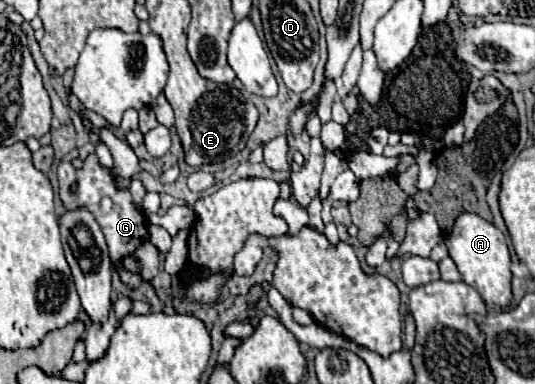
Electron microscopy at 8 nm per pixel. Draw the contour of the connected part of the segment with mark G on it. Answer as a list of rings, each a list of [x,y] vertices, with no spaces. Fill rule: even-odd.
[[[95,153],[87,155],[87,159],[83,161],[83,167],[79,171],[73,169],[73,165],[69,161],[61,161],[59,167],[57,167],[57,175],[59,175],[59,193],[61,193],[61,201],[63,201],[63,207],[69,211],[69,209],[89,209],[93,213],[93,217],[97,219],[105,239],[107,239],[107,245],[109,245],[109,257],[113,261],[113,267],[117,269],[121,281],[129,287],[129,289],[137,289],[143,285],[143,277],[139,273],[133,273],[133,271],[127,271],[123,267],[123,259],[133,255],[133,251],[143,243],[147,241],[147,217],[145,213],[133,203],[133,197],[129,193],[129,189],[121,189],[117,187],[115,183],[115,177],[111,173],[109,167],[103,167],[97,159]],[[71,183],[77,183],[77,195],[71,195],[69,193],[69,185]]]

